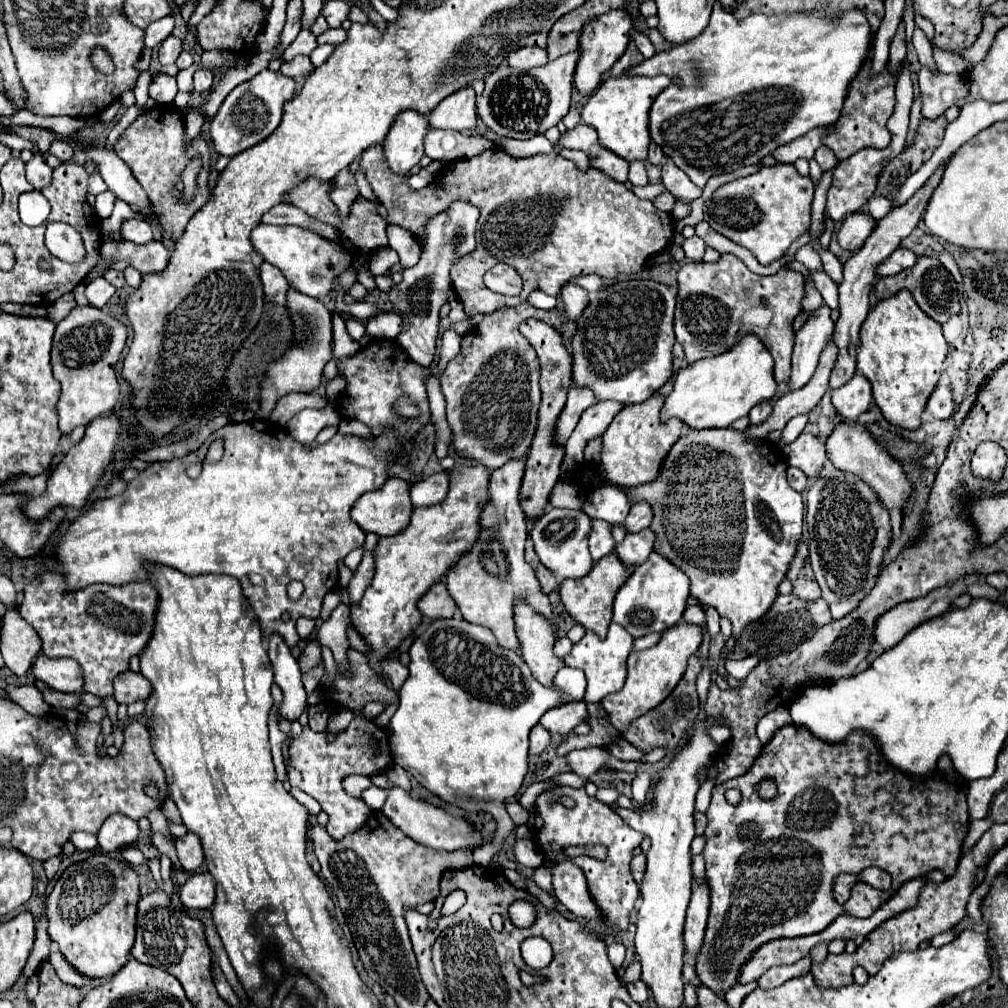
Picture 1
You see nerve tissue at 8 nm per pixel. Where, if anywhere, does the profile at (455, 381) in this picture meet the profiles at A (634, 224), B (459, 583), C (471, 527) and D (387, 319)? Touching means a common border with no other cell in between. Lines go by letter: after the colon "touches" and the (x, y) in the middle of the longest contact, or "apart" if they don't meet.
A: touches (505, 307)
B: touches (509, 460)
C: touches (483, 465)
D: apart

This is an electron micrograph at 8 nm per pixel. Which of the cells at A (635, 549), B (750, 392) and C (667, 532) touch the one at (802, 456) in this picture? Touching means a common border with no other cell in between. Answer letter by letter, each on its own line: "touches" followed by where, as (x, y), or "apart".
A: apart
B: apart
C: touches (784, 457)

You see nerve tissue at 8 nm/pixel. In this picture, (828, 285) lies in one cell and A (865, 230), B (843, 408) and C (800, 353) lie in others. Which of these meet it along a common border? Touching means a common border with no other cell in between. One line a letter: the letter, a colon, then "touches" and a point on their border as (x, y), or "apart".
A: apart
B: apart
C: touches (828, 305)

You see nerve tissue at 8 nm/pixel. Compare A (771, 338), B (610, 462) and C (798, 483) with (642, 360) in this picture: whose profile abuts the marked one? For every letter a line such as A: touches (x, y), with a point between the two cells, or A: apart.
A: touches (674, 317)
B: touches (642, 401)
C: apart

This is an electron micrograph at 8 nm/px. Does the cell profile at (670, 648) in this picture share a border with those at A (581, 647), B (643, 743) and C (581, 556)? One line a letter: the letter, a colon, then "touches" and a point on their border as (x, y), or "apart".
A: touches (625, 678)
B: touches (664, 699)
C: apart

